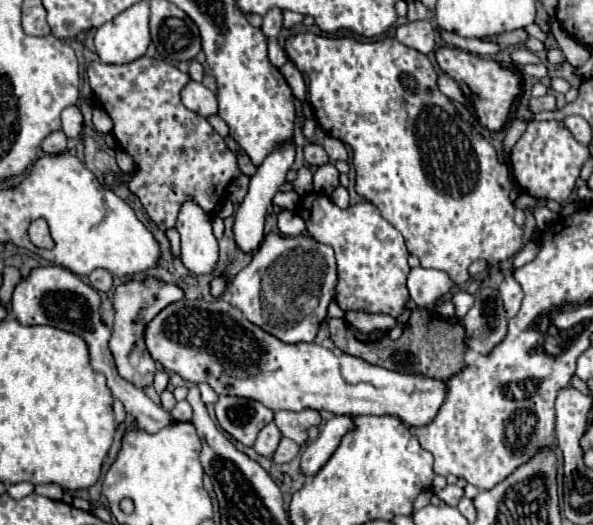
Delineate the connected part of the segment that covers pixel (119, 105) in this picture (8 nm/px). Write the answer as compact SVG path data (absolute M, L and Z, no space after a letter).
M144 55L124 65L92 61L88 65L88 79L92 93L114 121L114 137L136 163L128 187L138 195L150 219L162 231L174 227L178 207L186 199L194 199L204 211L212 213L224 199L228 183L240 175L240 169L234 153L212 125L182 105L180 89L190 77L164 59Z

